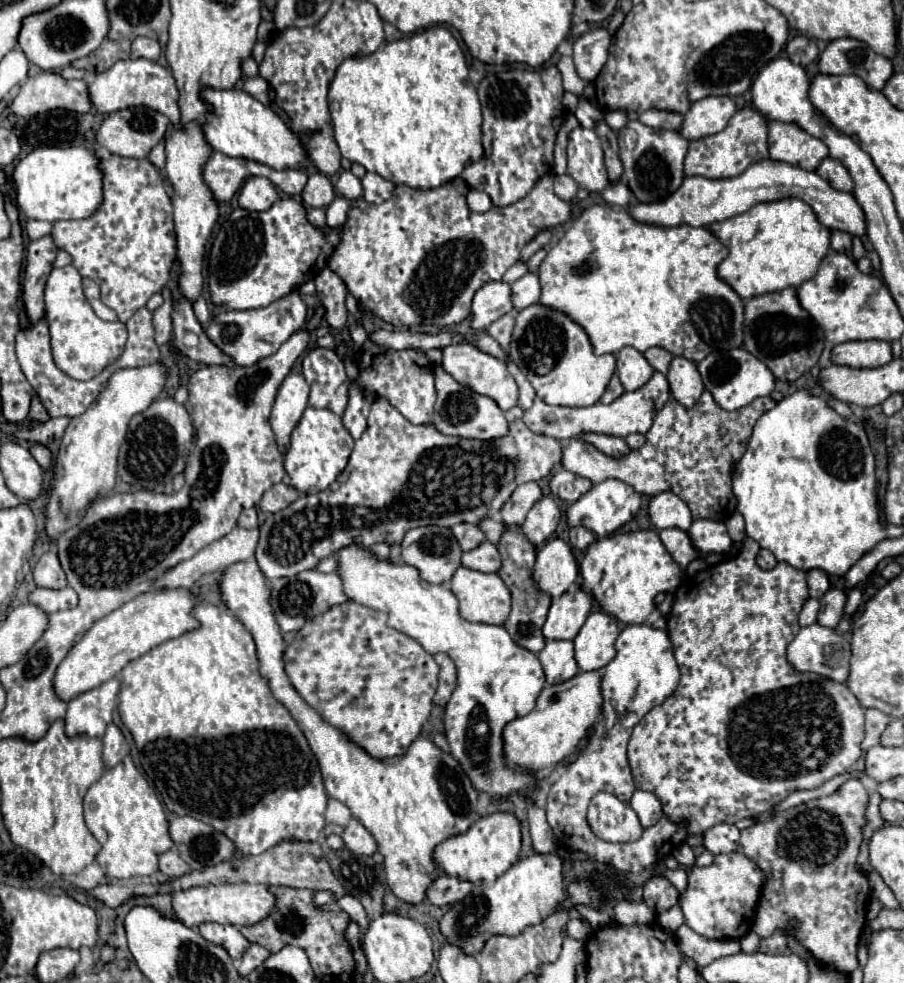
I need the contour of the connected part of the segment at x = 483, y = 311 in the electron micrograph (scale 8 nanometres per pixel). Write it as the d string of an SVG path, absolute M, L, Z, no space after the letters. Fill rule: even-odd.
M489 281L473 297L471 327L487 329L493 321L497 321L499 317L511 311L513 311L511 285L505 281Z

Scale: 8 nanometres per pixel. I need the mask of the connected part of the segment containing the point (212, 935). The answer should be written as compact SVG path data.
M201 923L199 925L199 933L217 945L223 945L231 959L239 959L243 955L243 951L249 947L249 941L239 933L237 927L233 925L219 925L219 923Z

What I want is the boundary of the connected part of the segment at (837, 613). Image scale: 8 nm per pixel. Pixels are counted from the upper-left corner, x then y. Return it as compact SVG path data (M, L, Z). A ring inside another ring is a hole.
M829 589L821 597L821 611L817 617L817 623L823 627L835 627L843 617L843 605L845 605L845 591L841 589Z

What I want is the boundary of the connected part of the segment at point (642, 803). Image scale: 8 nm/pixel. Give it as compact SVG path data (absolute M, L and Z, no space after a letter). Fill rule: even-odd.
M637 789L629 803L635 809L635 813L637 813L643 827L651 827L651 825L655 825L659 821L659 817L663 817L661 801L657 799L657 795L653 795L649 791Z

